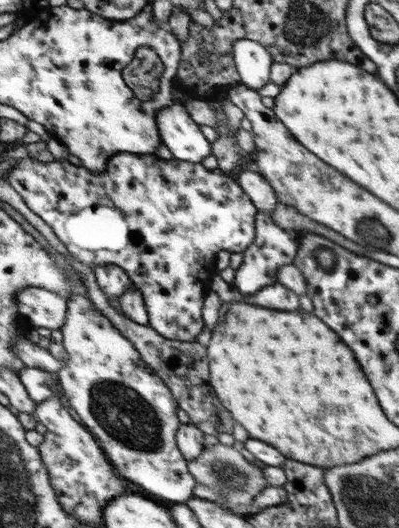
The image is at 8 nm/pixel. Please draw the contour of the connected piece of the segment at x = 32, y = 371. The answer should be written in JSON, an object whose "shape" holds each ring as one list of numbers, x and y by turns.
{"shape":[[28,367,21,372,20,376,37,404,62,396,60,387,63,388,63,385,58,373,45,371,45,369,37,367]]}

